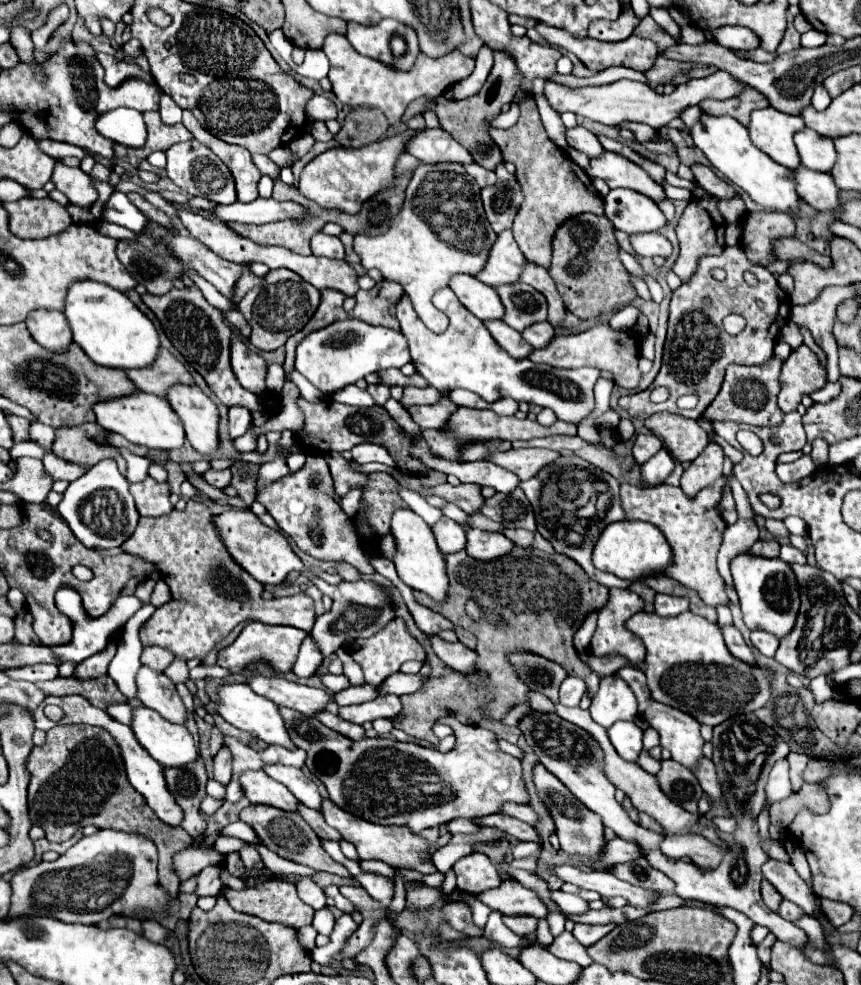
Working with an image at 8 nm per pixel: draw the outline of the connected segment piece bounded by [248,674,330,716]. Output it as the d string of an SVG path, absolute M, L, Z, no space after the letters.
M254 674L248 678L248 686L256 694L272 700L274 704L294 708L294 710L308 714L308 716L312 716L320 708L326 708L328 700L330 700L330 696L324 690L302 686L298 682L290 682L280 676Z

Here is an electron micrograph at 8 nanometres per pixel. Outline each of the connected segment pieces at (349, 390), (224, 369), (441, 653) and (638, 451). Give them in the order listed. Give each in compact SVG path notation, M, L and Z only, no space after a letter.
M354 384L342 388L340 392L336 392L336 394L334 394L334 400L344 402L344 404L352 404L352 406L366 406L366 408L376 406L376 402L372 400L372 396L370 396L366 390L360 390L360 388L354 386Z
M192 286L192 288L182 288L182 290L170 290L164 296L152 296L144 294L142 302L156 314L158 322L162 324L168 340L174 344L174 348L186 358L186 362L202 374L210 390L218 396L218 400L224 406L244 406L250 412L262 410L262 402L256 394L248 392L246 388L240 386L238 378L232 372L230 366L230 336L232 330L226 324L222 312L214 308L212 304L206 302L202 292Z
M426 634L428 642L432 644L432 650L436 652L436 656L448 664L452 670L464 672L464 674L472 674L472 664L476 662L476 652L466 648L462 642L450 644L446 640L442 640L438 634Z
M638 434L636 440L634 440L632 454L634 454L638 464L644 464L654 456L654 452L660 450L660 446L662 446L662 442L660 442L658 436L654 436L654 434Z

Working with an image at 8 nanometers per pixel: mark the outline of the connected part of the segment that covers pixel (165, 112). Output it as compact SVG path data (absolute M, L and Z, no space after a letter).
M162 94L158 112L162 116L162 122L180 122L180 118L182 118L182 110L174 104L174 100L168 94Z

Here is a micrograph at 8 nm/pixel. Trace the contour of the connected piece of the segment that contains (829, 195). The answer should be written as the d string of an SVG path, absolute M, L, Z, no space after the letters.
M798 166L794 170L796 192L816 210L834 210L838 206L838 190L830 174Z

